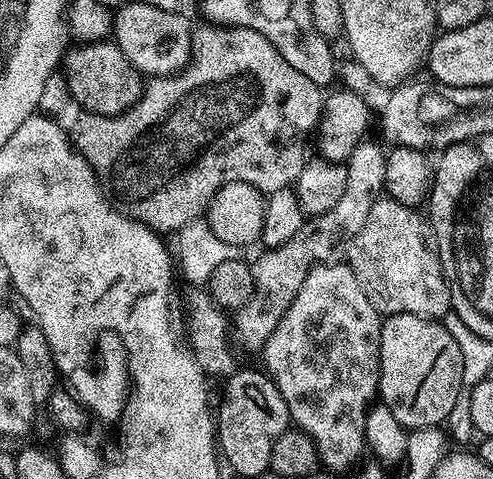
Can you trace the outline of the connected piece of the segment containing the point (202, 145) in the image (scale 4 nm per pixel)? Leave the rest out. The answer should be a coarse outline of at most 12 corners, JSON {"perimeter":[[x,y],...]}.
{"perimeter":[[258,31],[187,67],[70,140],[161,235],[226,183],[295,186],[321,86]]}

